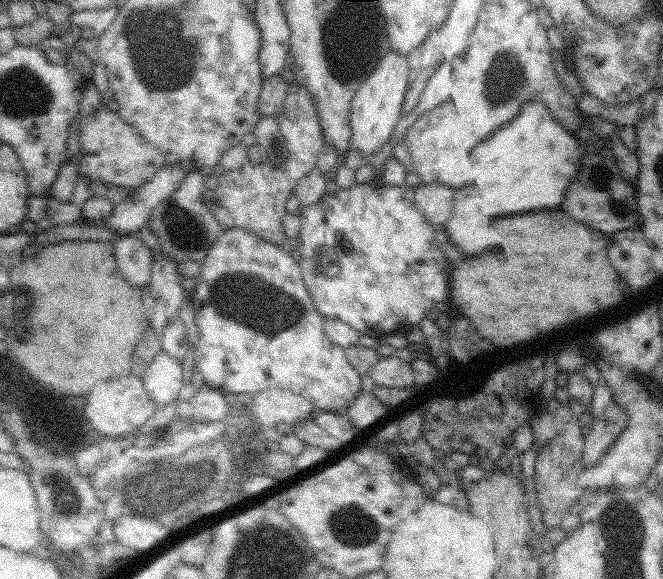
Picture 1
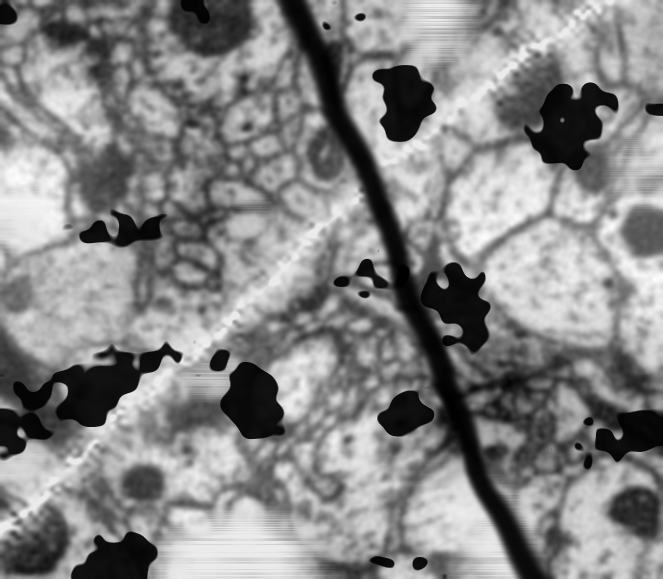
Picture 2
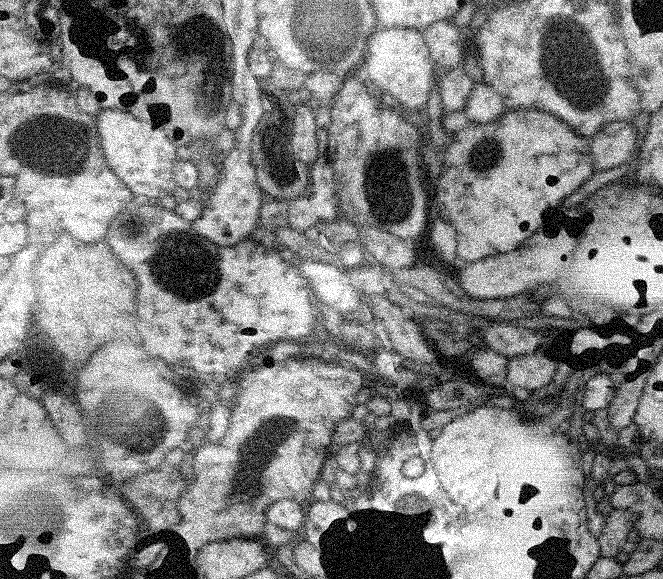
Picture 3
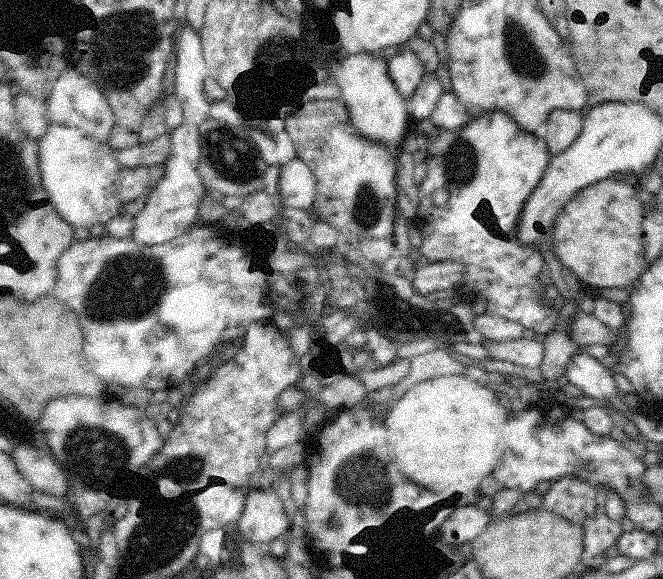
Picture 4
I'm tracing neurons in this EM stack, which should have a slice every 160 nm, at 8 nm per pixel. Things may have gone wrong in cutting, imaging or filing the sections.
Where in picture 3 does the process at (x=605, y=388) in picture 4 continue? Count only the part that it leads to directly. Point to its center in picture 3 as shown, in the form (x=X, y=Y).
(x=600, y=391)

